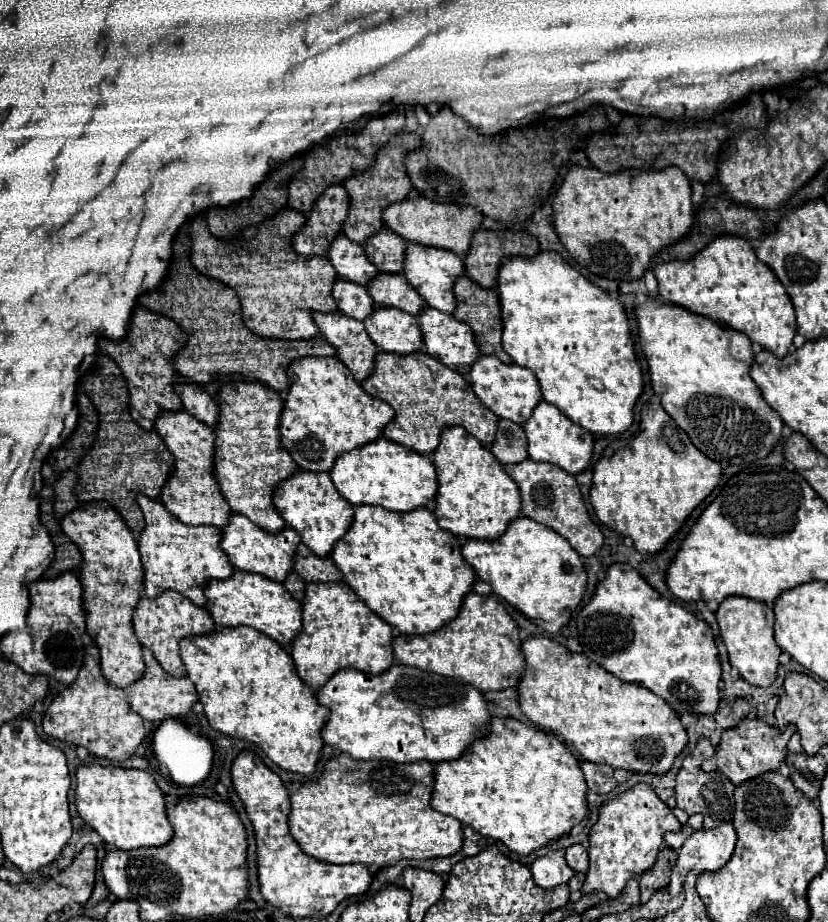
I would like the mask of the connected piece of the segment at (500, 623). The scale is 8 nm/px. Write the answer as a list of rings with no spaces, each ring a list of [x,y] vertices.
[[[473,591],[465,595],[457,617],[441,629],[427,635],[399,635],[393,639],[393,655],[399,663],[445,677],[457,677],[479,691],[501,691],[517,685],[525,669],[519,647],[519,629],[503,603],[493,595],[477,595]]]

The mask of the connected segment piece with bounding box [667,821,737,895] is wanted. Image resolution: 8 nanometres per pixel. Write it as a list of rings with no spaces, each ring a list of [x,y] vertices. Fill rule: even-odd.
[[[725,821],[717,829],[711,831],[697,831],[693,833],[683,847],[677,851],[677,865],[673,867],[671,881],[667,885],[667,891],[671,895],[677,895],[683,889],[683,881],[689,871],[715,871],[721,869],[733,849],[735,849],[735,827],[733,823]]]

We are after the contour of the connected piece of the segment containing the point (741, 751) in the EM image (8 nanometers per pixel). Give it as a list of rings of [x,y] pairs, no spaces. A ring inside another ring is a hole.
[[[745,717],[739,721],[737,727],[723,731],[723,737],[715,749],[715,755],[711,759],[705,759],[703,767],[707,771],[719,769],[725,777],[729,777],[733,781],[733,785],[753,779],[765,771],[775,771],[787,755],[787,741],[793,735],[793,731],[795,731],[795,725],[787,725],[787,729],[781,731],[779,727],[767,725],[759,717],[753,717],[753,719]]]

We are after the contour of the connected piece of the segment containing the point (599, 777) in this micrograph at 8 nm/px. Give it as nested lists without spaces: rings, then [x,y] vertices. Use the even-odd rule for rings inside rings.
[[[583,761],[581,769],[585,775],[587,787],[595,793],[609,793],[617,785],[617,781],[613,777],[613,769],[609,765],[597,765],[597,763]]]

